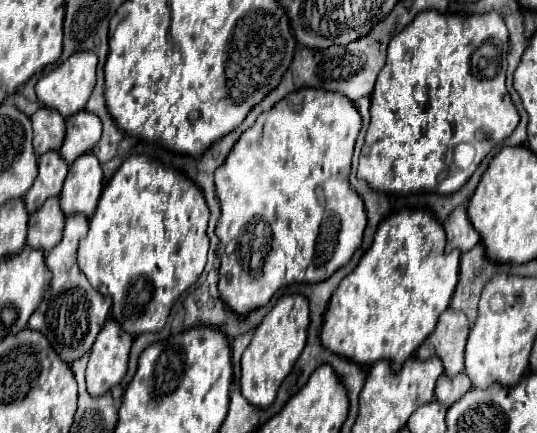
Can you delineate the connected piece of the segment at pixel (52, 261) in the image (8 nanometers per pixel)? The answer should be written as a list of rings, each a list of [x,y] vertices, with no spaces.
[[[76,213],[66,219],[62,241],[46,255],[46,265],[52,271],[48,295],[44,295],[42,305],[34,311],[34,315],[28,321],[28,327],[40,331],[66,363],[72,363],[74,359],[90,351],[96,335],[100,333],[104,321],[110,315],[112,305],[110,297],[104,297],[90,287],[88,279],[84,277],[84,273],[80,273],[80,267],[76,265],[78,241],[86,233],[88,233],[88,217]]]

